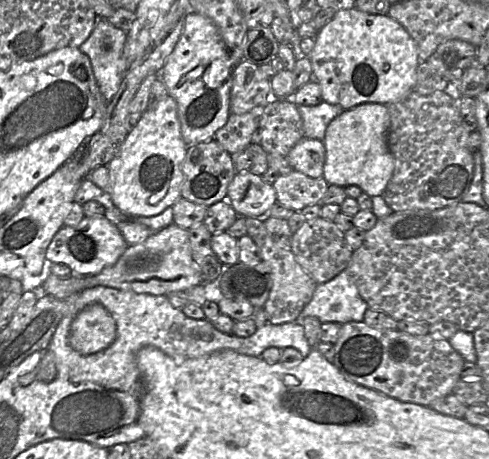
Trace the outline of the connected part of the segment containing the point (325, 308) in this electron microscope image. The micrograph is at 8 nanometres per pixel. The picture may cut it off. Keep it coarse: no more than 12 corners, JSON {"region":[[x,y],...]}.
{"region":[[345,270],[317,284],[297,323],[360,322],[368,305]]}

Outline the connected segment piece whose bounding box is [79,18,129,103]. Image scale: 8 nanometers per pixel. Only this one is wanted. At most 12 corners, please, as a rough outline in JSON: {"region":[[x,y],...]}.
{"region":[[99,18],[79,48],[109,103],[129,64],[127,32]]}

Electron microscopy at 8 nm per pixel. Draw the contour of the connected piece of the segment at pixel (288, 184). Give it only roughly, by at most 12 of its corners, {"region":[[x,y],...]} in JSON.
{"region":[[297,170],[272,185],[277,202],[295,212],[320,204],[329,186]]}

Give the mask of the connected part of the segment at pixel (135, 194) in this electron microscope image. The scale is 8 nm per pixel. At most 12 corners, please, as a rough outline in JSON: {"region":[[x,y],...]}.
{"region":[[175,99],[152,102],[107,164],[129,217],[181,197],[188,146]]}

